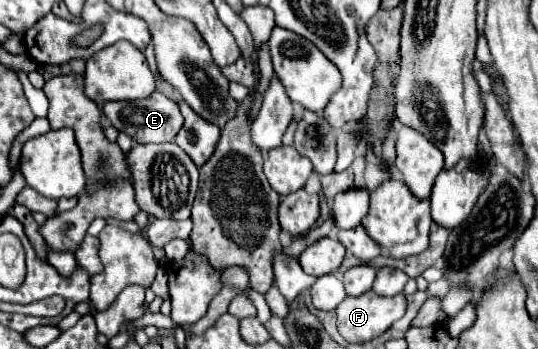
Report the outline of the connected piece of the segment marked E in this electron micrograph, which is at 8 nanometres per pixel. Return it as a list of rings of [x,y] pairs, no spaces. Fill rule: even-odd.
[[[154,91],[152,97],[148,99],[138,99],[138,101],[124,101],[124,103],[104,103],[104,115],[112,121],[112,125],[130,135],[134,143],[166,143],[174,141],[176,133],[180,131],[184,117],[178,109],[178,105],[168,99],[166,95]]]

